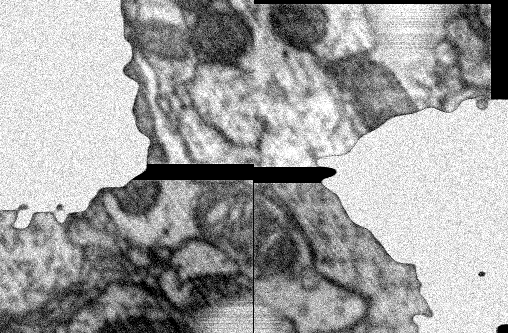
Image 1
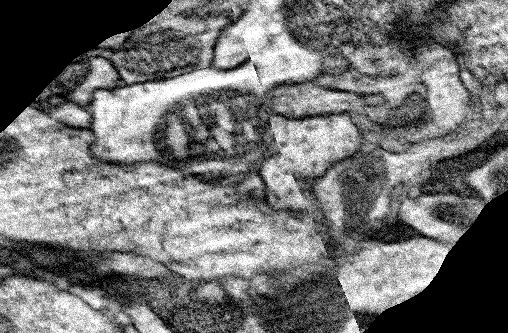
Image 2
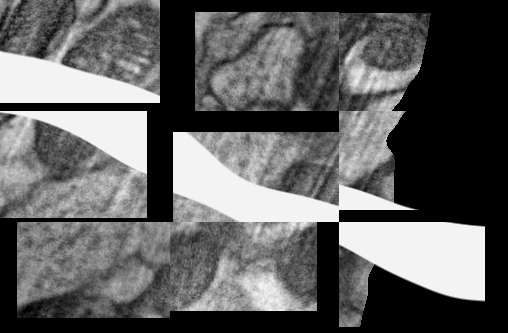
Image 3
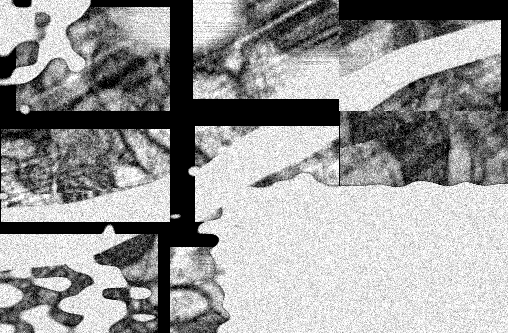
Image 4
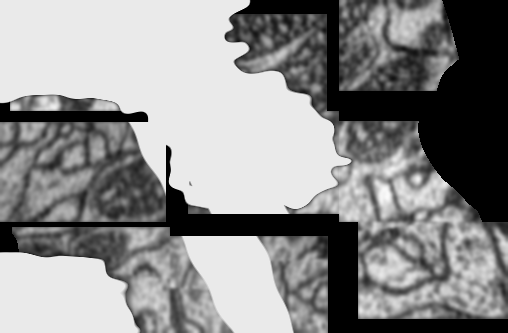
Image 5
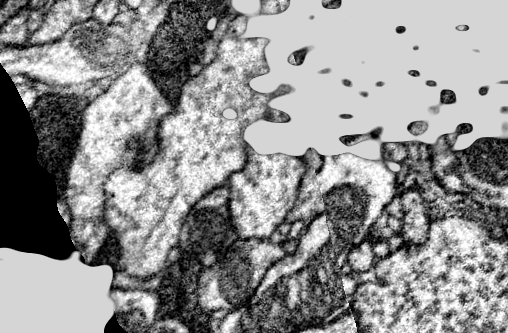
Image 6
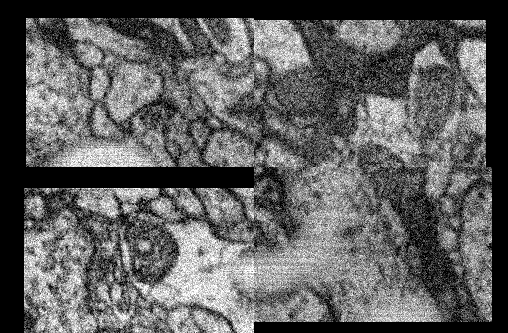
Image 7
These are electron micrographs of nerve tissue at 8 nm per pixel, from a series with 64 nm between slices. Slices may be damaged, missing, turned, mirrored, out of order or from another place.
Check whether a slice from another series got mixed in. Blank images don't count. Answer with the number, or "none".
5

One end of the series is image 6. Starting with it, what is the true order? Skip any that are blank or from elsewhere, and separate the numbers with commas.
6, 1, 3, 4, 2, 7

